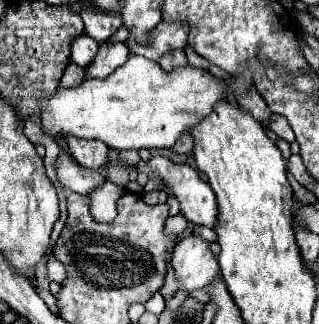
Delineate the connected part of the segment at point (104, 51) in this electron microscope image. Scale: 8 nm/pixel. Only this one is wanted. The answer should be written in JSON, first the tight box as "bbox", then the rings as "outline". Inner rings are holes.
{"bbox":[85,39,129,79],"outline":[[[113,39],[101,43],[95,61],[85,67],[85,79],[109,77],[117,67],[121,67],[127,61],[127,57],[129,57],[129,49],[125,43],[117,43]]]}

